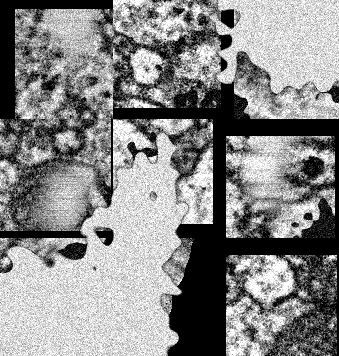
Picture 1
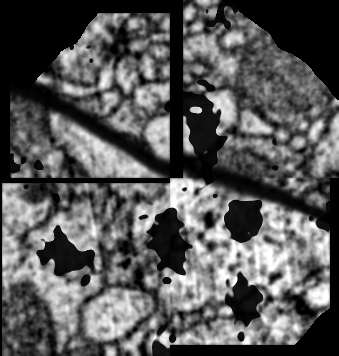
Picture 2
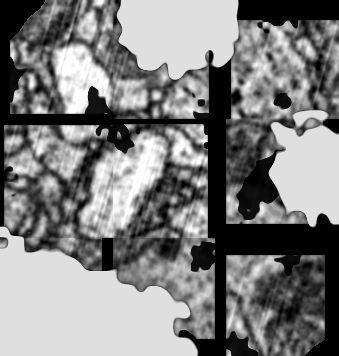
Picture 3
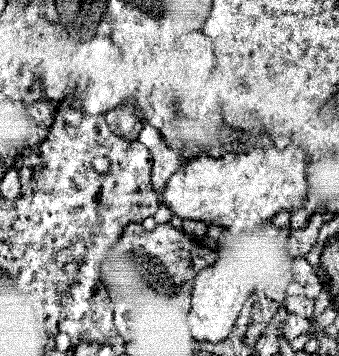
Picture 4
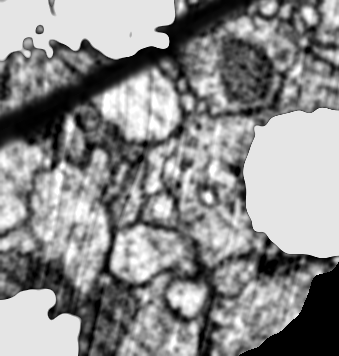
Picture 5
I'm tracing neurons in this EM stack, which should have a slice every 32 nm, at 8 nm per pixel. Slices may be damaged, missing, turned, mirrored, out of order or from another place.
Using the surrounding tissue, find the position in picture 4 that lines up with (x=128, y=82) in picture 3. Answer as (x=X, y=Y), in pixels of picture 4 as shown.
(x=161, y=252)

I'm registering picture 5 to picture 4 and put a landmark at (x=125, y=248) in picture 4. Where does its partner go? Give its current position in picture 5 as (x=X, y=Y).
(x=237, y=105)

